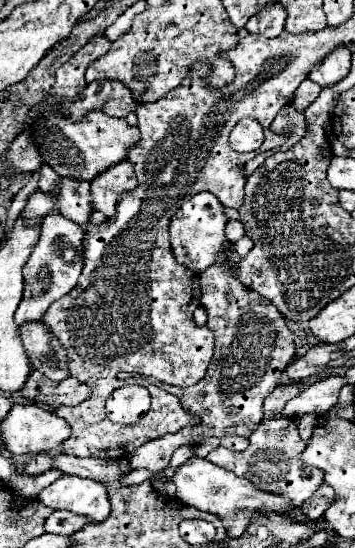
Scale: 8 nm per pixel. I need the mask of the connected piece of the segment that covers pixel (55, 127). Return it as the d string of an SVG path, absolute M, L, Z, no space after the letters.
M95 34L73 58L69 58L55 74L55 86L45 94L43 102L39 104L39 116L25 128L31 132L31 140L35 142L41 158L49 164L59 176L69 176L77 180L91 180L109 166L125 160L127 148L139 140L139 130L129 126L125 118L109 118L101 114L101 110L91 110L79 122L73 122L67 112L63 112L65 100L77 100L81 90L85 90L85 70L89 62L101 58L109 50L111 42L107 36Z

